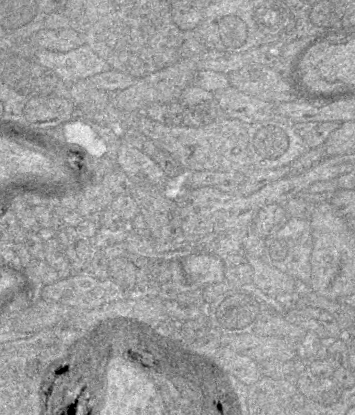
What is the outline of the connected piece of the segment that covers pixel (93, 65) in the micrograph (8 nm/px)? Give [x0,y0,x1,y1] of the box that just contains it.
[30,44,112,85]

